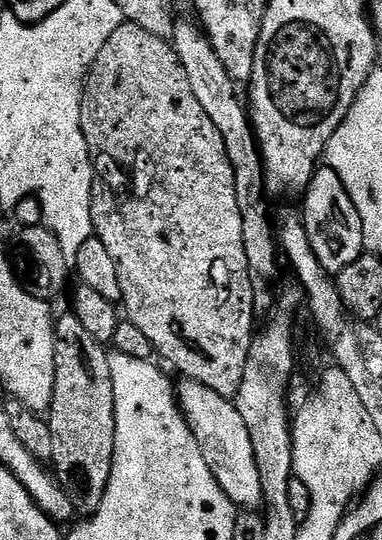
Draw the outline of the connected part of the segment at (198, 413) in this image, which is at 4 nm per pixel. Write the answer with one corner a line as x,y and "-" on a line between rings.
183,379
181,383
176,388
178,404
204,452
216,482
220,482
220,490
224,490
224,494
228,494
228,498
239,509
261,509
264,499
260,470
252,448
252,434
248,434
248,426
244,426
240,410
233,399
216,394
216,390
208,390
208,386
200,386
200,382

